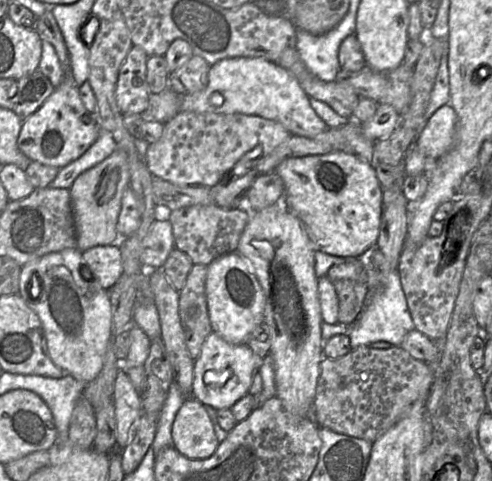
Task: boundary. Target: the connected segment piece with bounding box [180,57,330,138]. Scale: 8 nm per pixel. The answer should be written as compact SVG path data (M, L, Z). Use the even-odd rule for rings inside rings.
M238 57L227 58L210 66L207 86L195 93L182 95L180 112L215 113L215 114L245 114L271 120L283 125L292 135L308 138L330 129L326 123L315 113L310 105L310 97L300 86L292 73L280 65L264 58ZM219 92L223 96L221 106L211 103L211 94Z

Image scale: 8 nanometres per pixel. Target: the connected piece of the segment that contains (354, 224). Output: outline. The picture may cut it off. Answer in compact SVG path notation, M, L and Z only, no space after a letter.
M332 152L288 158L276 167L274 173L284 183L286 210L301 221L316 251L344 258L359 258L376 245L382 218L383 190L371 163L352 154Z

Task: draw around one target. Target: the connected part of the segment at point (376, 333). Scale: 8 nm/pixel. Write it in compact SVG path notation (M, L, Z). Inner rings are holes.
M371 259L363 260L368 274L368 293L364 308L358 319L350 327L350 345L352 350L369 347L370 344L385 341L400 346L404 337L415 329L406 296L402 288L400 275L396 270L382 272L374 267Z

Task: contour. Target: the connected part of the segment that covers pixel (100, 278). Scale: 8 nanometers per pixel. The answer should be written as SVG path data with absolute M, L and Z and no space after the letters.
M117 245L95 246L82 252L83 266L91 272L91 279L110 290L120 279L123 266Z

